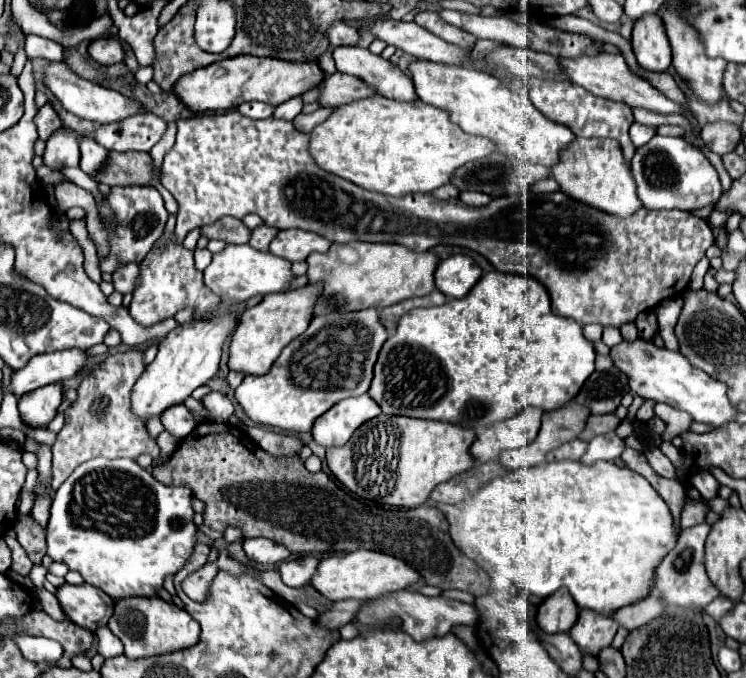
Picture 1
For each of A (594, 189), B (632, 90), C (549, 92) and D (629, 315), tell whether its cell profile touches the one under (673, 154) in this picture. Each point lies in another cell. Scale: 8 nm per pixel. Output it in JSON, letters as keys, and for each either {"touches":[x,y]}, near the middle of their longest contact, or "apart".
{"A":{"touches":[635,185]},"B":"apart","C":{"touches":[632,156]},"D":{"touches":[665,209]}}

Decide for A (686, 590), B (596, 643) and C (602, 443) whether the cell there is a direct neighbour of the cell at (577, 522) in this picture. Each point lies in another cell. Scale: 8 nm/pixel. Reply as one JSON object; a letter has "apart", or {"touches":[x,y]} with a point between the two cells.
{"A":{"touches":[661,561]},"B":{"touches":[596,611]},"C":{"touches":[595,461]}}

